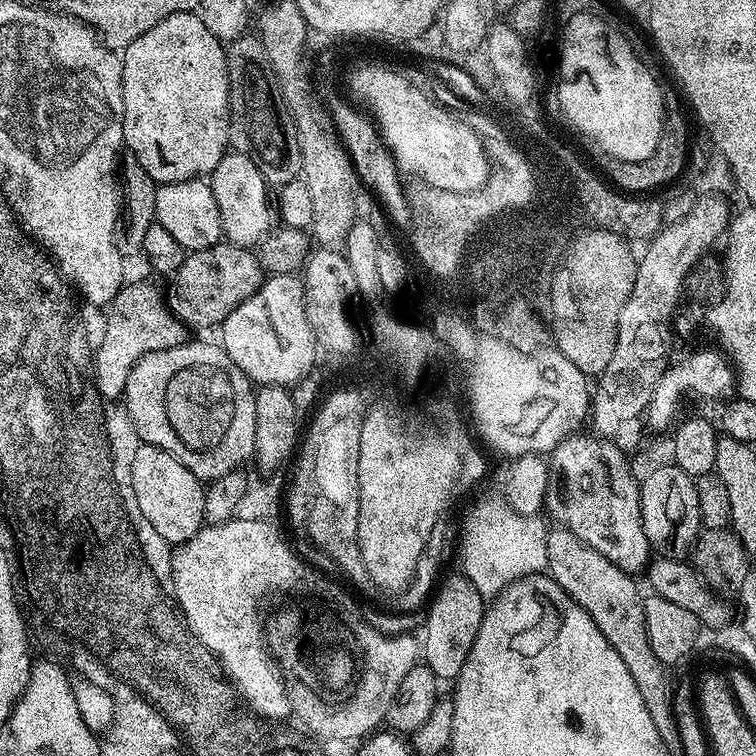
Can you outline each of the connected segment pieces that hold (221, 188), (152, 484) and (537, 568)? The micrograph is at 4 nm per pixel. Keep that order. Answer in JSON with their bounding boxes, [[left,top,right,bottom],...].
[[210,150,274,248],[130,443,205,546],[460,498,549,598]]

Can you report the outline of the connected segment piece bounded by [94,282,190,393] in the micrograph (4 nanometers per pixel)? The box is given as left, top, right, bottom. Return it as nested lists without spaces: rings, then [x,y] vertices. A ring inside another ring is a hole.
[[[125,283],[120,293],[112,299],[110,311],[112,313],[108,312],[106,316],[109,325],[105,329],[108,338],[104,340],[103,352],[100,352],[94,369],[96,386],[105,393],[123,390],[130,370],[146,354],[170,350],[189,339],[189,329],[168,308],[165,293],[162,288],[160,292],[156,284]]]

